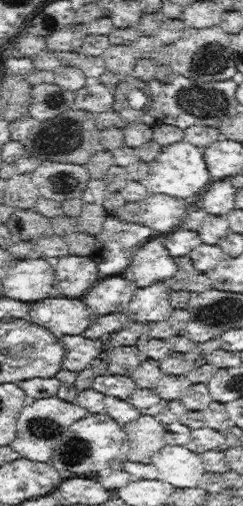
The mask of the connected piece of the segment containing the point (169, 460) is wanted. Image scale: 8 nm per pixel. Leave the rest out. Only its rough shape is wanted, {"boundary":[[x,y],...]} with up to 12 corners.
{"boundary":[[166,444],[151,463],[123,460],[118,467],[139,479],[193,488],[205,472],[186,445]]}

